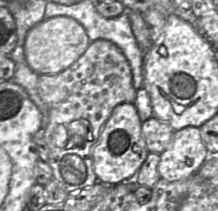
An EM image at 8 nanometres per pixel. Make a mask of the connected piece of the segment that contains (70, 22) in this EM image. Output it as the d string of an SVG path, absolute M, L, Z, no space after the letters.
M68 16L45 18L26 35L26 62L38 75L58 74L73 65L87 50L90 42L86 30L77 20Z

